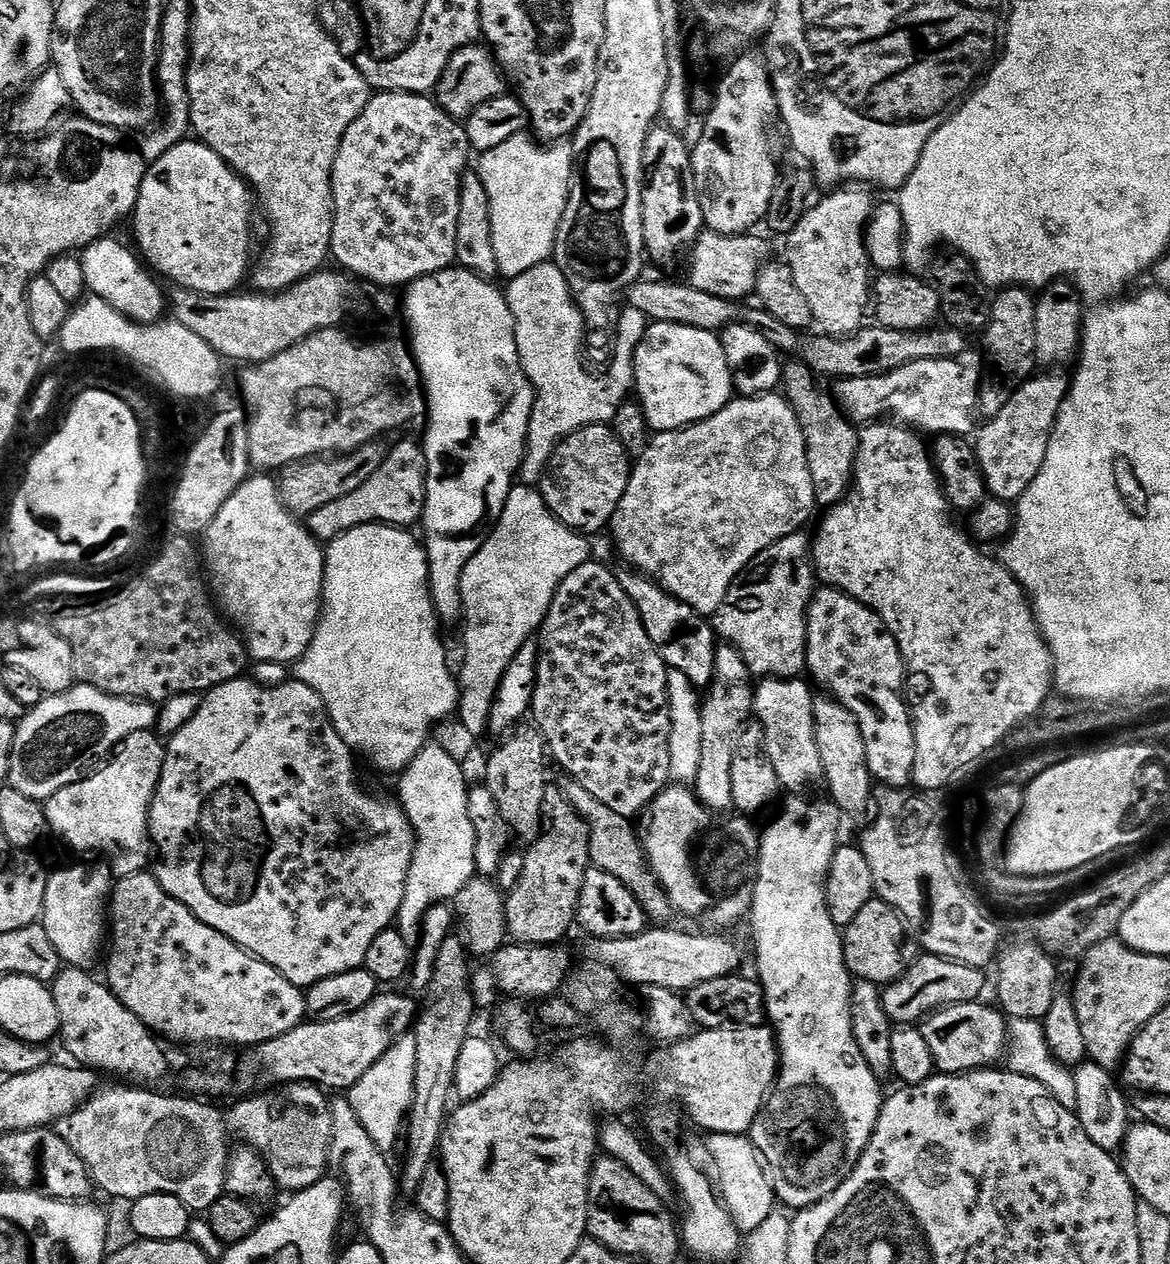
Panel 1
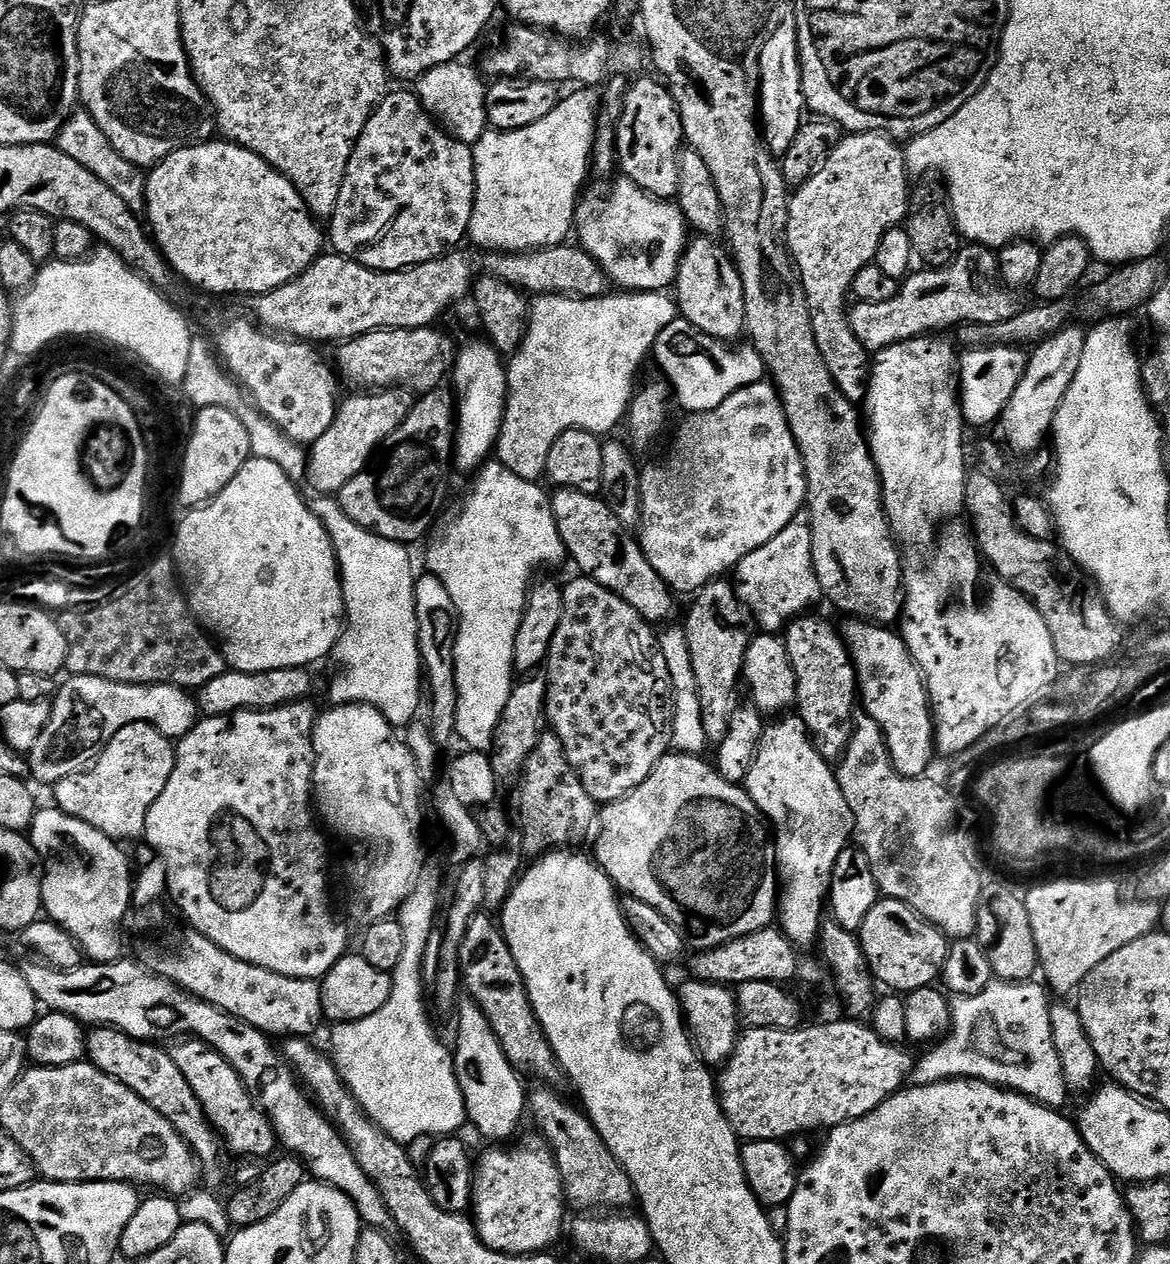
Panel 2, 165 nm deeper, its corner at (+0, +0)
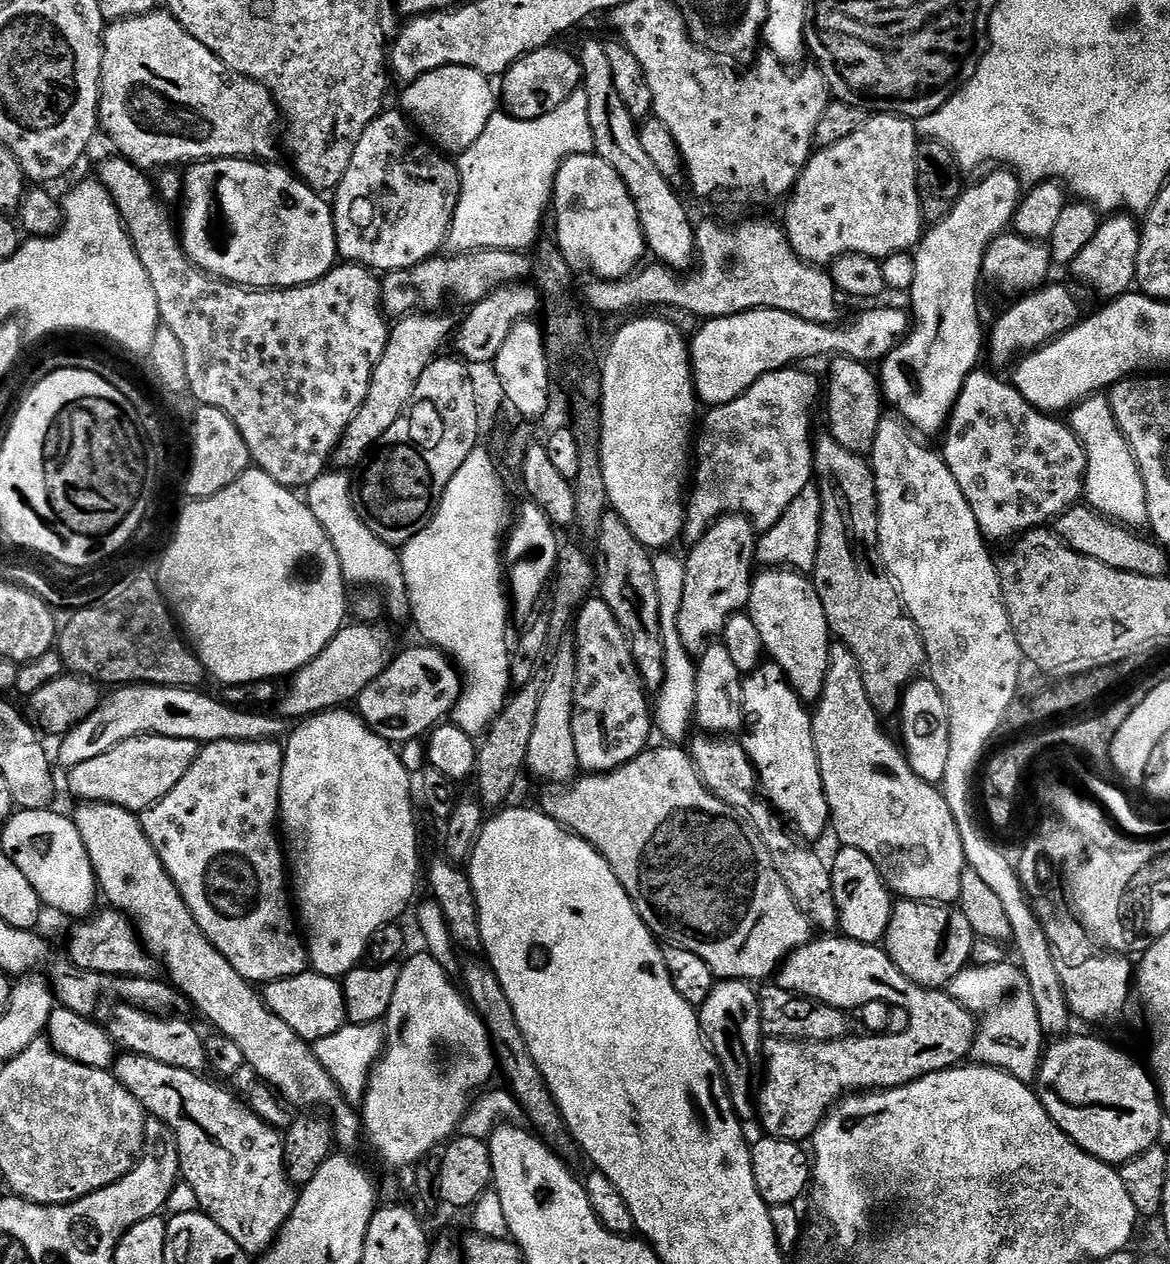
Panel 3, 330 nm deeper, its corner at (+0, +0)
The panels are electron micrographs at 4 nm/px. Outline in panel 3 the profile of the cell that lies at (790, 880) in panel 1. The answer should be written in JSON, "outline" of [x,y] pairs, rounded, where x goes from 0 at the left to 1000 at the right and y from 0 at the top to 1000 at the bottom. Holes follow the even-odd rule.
{"outline":[[[650,525],[650,528],[637,534],[636,576],[638,578],[635,580],[637,582],[634,582],[634,588],[638,597],[642,600],[644,606],[646,607],[646,612],[650,616],[650,623],[657,637],[664,643],[673,646],[674,650],[677,648],[680,651],[679,657],[688,665],[697,666],[694,665],[699,664],[703,660],[704,655],[706,658],[709,654],[709,643],[708,632],[703,622],[697,588],[694,583],[694,567],[687,555],[684,554],[680,547],[674,543],[670,531],[664,525]]]}

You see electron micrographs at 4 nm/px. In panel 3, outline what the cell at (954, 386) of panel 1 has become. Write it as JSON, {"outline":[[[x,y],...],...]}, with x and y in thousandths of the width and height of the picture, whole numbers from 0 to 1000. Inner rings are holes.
{"outline":[[[897,223],[891,228],[873,233],[869,241],[865,241],[846,259],[846,278],[851,288],[864,289],[873,280],[885,278],[897,270],[903,269],[909,263],[914,263],[919,256],[923,256],[923,237],[916,228],[909,225]]]}

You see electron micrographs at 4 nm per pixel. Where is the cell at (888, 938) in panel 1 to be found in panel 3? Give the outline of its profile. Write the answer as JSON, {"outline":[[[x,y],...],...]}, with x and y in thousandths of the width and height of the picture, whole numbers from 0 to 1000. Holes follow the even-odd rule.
{"outline":[[[767,711],[762,717],[761,733],[754,744],[754,750],[759,752],[758,759],[774,774],[780,775],[785,782],[809,782],[810,778],[823,766],[828,765],[831,749],[835,744],[826,723],[805,715],[791,712]]]}

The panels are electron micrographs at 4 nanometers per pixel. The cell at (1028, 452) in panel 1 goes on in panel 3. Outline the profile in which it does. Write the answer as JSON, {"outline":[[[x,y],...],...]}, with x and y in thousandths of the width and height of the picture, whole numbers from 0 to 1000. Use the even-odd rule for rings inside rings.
{"outline":[[[950,169],[941,173],[938,185],[935,185],[928,198],[918,204],[915,215],[925,224],[931,225],[938,233],[947,234],[944,236],[965,233],[971,225],[975,183],[972,172],[968,169]]]}

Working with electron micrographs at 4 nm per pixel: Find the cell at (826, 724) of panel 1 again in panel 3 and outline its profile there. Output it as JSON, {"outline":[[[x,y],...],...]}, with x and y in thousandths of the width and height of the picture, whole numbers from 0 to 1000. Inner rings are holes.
{"outline":[[[656,448],[650,452],[643,457],[638,487],[644,492],[644,496],[651,504],[656,521],[670,531],[674,543],[680,547],[682,552],[687,555],[688,558],[697,558],[706,543],[706,533],[713,509],[711,499],[706,492],[706,483],[703,483],[703,473],[699,473],[699,467],[686,453],[681,453],[673,448]]]}

